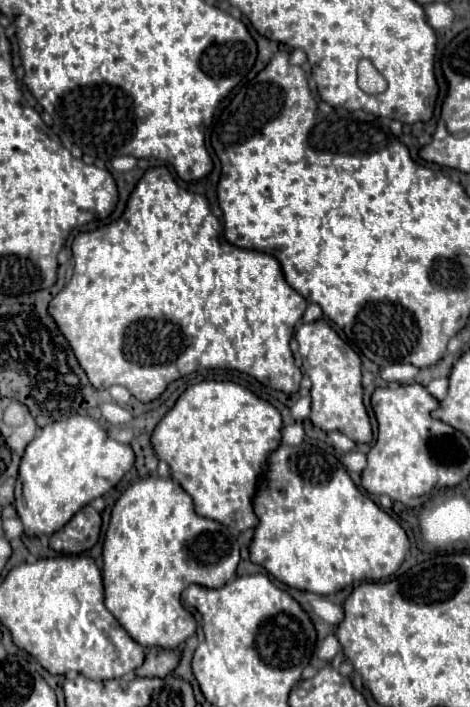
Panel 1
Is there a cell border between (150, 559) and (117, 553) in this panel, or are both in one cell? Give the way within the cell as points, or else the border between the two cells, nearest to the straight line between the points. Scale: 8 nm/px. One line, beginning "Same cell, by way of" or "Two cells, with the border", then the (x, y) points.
Same cell, by way of (141, 566)

